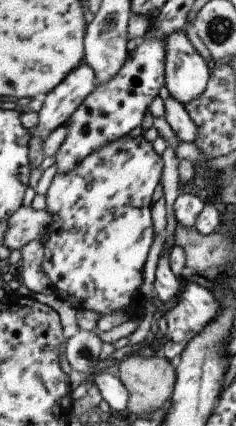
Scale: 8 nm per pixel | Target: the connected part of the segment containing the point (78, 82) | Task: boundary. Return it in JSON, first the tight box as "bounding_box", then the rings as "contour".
{"bounding_box":[29,62,96,140],"contour":[[[81,62],[55,88],[40,97],[41,110],[36,112],[39,122],[29,131],[30,134],[43,140],[57,126],[66,122],[79,103],[87,98],[87,94],[93,92],[96,85],[94,78],[93,70]]]}

